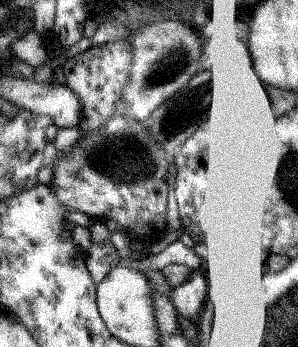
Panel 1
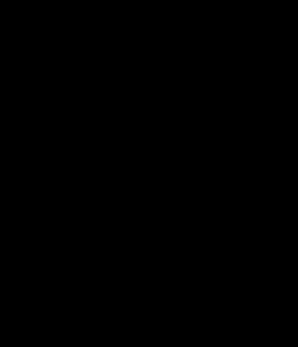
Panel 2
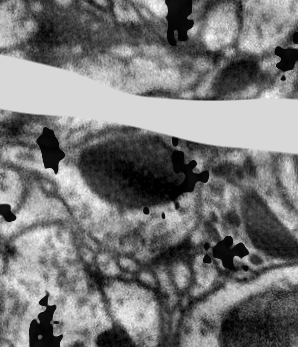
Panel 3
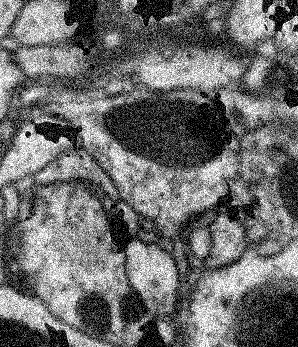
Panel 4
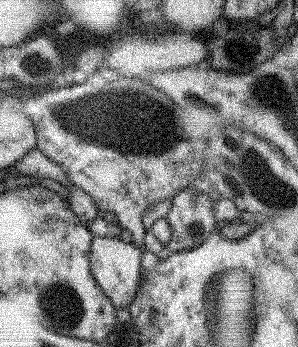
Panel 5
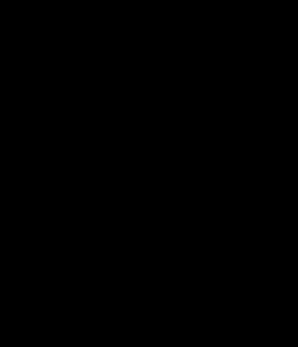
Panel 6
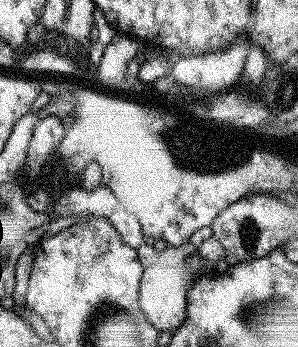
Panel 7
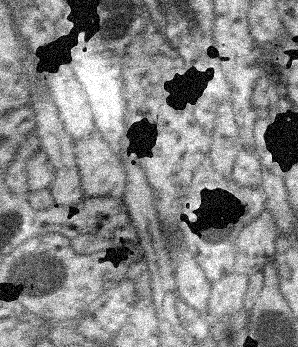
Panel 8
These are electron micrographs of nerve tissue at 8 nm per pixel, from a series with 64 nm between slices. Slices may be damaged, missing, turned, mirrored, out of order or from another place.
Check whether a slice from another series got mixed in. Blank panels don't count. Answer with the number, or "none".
8

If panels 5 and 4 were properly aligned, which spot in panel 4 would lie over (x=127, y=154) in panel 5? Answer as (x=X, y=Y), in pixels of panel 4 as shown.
(x=170, y=165)

